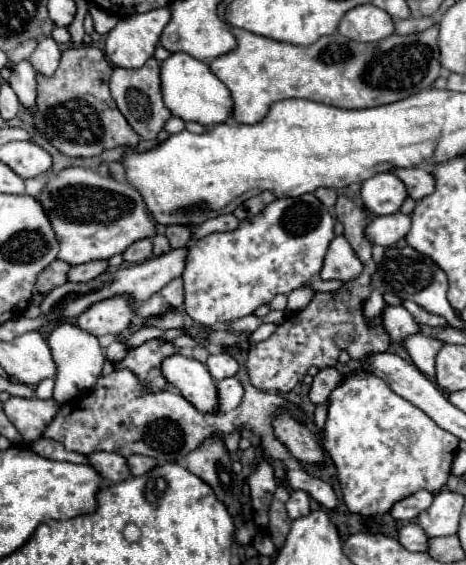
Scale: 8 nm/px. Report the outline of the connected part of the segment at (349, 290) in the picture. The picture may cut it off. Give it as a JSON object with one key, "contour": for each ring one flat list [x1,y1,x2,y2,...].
{"contour":[[338,197,336,217,344,223,344,237,350,241,352,249,366,265,364,273,358,279,344,283,344,289,334,295,318,293,304,311,290,315,282,325,278,325,276,333,270,339,258,343,256,347,252,347,252,351,248,351,250,383,260,391,278,391,286,395,304,379,310,367,334,367,338,363,340,351,344,349,350,353,352,359,364,363,374,353,384,353,390,345,390,337,382,327,382,317,378,317,376,325,370,327,362,313,364,301,372,291,370,279,376,273,376,265,372,261,372,243,364,239,364,227,370,219,366,211,362,207,356,207,348,197]]}

